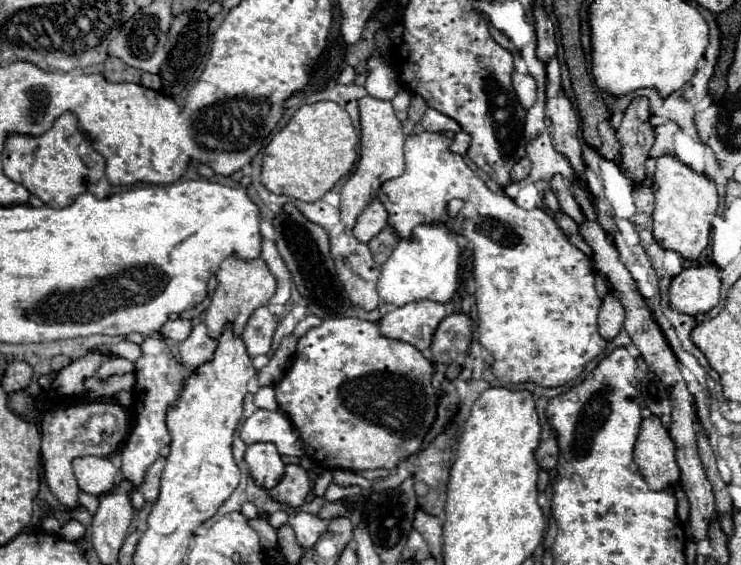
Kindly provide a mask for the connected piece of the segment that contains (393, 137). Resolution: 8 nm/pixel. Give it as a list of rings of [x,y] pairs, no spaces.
[[[366,95],[358,99],[358,109],[360,109],[360,133],[362,133],[360,161],[354,173],[348,175],[342,185],[342,203],[340,203],[340,219],[346,225],[346,229],[352,229],[356,217],[376,199],[376,193],[384,181],[400,177],[400,173],[404,173],[402,147],[406,135],[402,131],[402,123],[398,121],[392,109],[392,103]]]

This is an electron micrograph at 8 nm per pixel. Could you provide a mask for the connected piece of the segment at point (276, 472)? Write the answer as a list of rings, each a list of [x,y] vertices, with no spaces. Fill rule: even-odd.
[[[254,443],[246,449],[246,463],[258,487],[272,489],[284,477],[284,463],[272,443]]]

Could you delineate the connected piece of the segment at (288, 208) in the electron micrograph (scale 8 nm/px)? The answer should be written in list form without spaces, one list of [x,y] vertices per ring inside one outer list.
[[[286,203],[282,207],[278,217],[274,219],[274,229],[276,229],[276,247],[286,267],[290,269],[298,291],[306,299],[308,309],[320,319],[344,315],[352,307],[352,301],[344,293],[336,277],[336,267],[330,257],[330,243],[328,243],[326,231],[320,229],[320,225],[308,221],[292,203]]]

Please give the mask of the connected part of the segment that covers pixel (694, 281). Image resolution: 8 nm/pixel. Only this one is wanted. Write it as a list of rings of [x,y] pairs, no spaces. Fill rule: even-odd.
[[[712,263],[684,269],[672,279],[668,297],[676,313],[692,317],[708,313],[720,301],[720,269]]]

